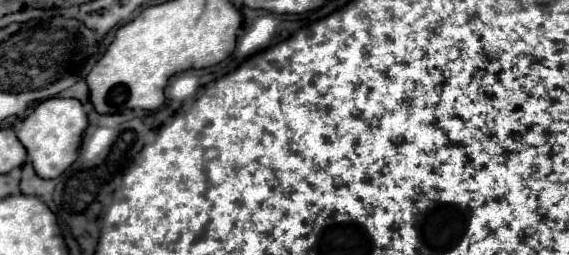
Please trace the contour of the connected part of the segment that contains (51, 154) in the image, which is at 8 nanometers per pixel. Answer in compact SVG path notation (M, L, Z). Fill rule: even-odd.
M51 97L35 105L33 113L21 121L17 137L27 149L27 155L33 163L35 173L41 179L57 179L77 159L77 151L79 151L85 127L87 127L87 115L77 99Z

